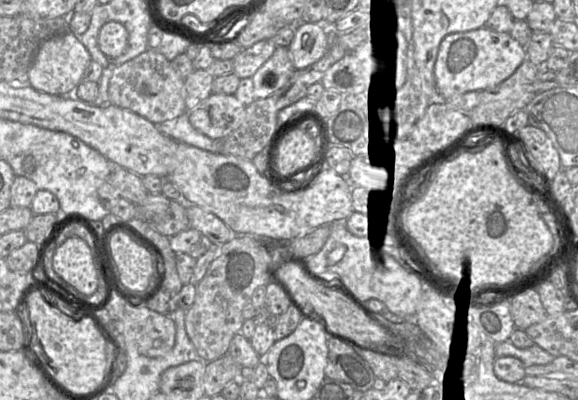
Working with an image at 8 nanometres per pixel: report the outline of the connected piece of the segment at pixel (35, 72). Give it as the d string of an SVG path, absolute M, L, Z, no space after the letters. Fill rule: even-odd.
M71 31L54 35L45 40L36 52L28 72L29 86L50 95L71 95L83 80L83 73L91 60L91 55L79 36Z

